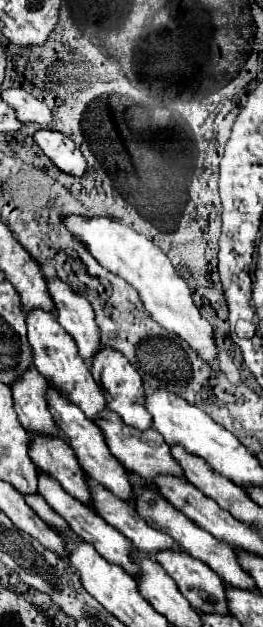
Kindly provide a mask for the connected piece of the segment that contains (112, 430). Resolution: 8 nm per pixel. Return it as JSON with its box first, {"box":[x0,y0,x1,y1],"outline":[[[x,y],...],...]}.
{"box":[96,409,184,481],"outline":[[[104,409],[98,417],[96,417],[96,425],[102,429],[106,445],[110,447],[112,455],[128,469],[138,473],[142,479],[152,481],[154,475],[174,475],[174,477],[184,477],[182,467],[178,463],[174,463],[172,453],[170,453],[170,445],[166,445],[166,441],[162,441],[162,435],[156,429],[148,429],[148,431],[138,431],[134,427],[128,427],[114,411]]]}

